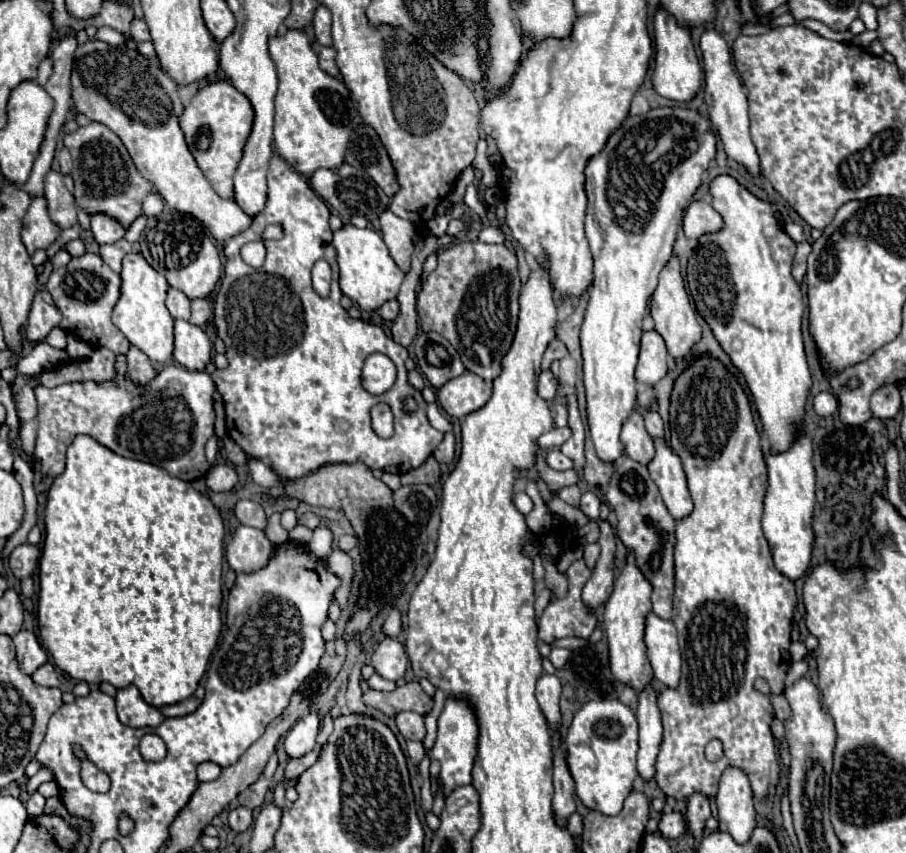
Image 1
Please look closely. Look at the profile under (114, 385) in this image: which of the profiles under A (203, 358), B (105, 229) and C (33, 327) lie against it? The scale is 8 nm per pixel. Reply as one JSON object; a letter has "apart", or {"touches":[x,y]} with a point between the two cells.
{"A":{"touches":[186,367]},"B":"apart","C":"apart"}

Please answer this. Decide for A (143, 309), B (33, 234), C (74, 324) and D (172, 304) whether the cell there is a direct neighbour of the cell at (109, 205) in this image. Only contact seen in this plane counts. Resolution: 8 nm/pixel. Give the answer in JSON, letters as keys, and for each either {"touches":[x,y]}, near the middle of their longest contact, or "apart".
{"A":"apart","B":"apart","C":"apart","D":"apart"}

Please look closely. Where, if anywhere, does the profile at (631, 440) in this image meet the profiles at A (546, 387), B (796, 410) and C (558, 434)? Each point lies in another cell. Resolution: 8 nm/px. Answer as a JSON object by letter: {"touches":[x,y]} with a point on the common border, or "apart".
{"A":"apart","B":"apart","C":"apart"}

